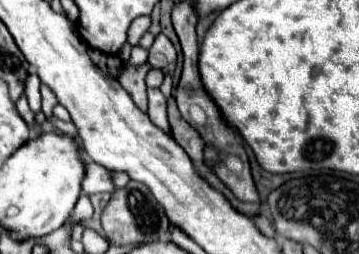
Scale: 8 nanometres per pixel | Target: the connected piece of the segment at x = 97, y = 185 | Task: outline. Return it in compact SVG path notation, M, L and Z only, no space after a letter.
M93 161L87 163L87 173L83 179L83 193L113 193L111 172Z

